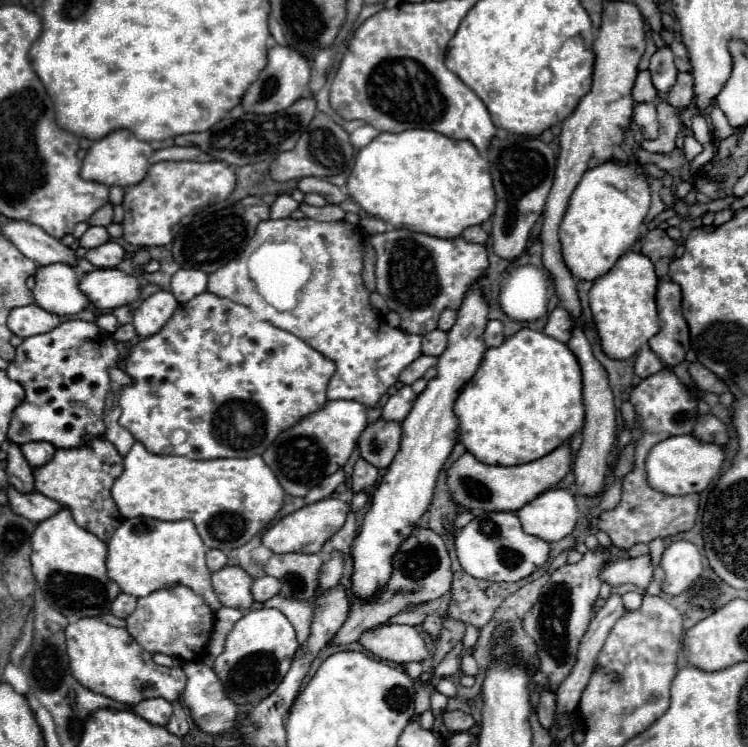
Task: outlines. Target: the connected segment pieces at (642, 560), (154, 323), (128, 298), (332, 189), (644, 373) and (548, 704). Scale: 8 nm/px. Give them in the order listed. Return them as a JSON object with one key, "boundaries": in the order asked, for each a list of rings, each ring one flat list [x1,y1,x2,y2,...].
{"boundaries":[[[651,556,625,558,625,560,619,560,619,562,613,562,613,564,609,562,601,572,601,580,611,584,611,586,633,582,641,590,645,590,649,586,651,578,653,578]],[[159,290,159,292,151,294,149,298,145,298,133,314,133,326,135,326,137,334,141,338,149,338,149,336,157,334,165,326,165,322,173,316,177,306,179,304,177,304,175,296,167,290]],[[99,268,85,274,79,288,99,310,127,306,141,294,139,280,117,268]],[[301,178,299,184,297,184,297,188,299,188,301,192,305,192,305,194,307,194,307,192,317,192,317,194,321,194,329,204,341,204,343,200,347,200,347,194,345,194,343,188,331,184,331,182,323,180,323,178]],[[643,348,637,354,637,360,635,360,635,374,637,376,647,378,651,374,657,374,661,368,663,368,663,362,655,356,655,352,651,348]],[[549,688,541,694,541,700,539,700,539,708,537,708,537,716,539,716,539,722,545,730,551,730,553,726,553,718,555,718,555,692,551,692]]]}

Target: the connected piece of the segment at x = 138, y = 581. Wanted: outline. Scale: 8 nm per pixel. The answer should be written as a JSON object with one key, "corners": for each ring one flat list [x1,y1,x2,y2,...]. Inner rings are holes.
{"corners":[[131,518,125,520,115,530,107,546,109,546,109,554,107,554,109,578,117,582,125,594,139,598,159,588,183,584,187,588,193,588,197,594,201,594,213,610,221,608,221,602,217,600,211,588,211,572,205,564,207,548,191,520,163,522,153,518]]}

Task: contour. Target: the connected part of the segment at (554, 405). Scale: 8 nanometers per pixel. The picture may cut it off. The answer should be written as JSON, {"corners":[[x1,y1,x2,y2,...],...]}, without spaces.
{"corners":[[521,328,517,334,509,336,501,346,487,348,479,370,457,396,453,412,459,420,459,438,463,446,479,462,497,466,533,462,553,452,557,446,567,442,577,430,581,430,585,418,581,398,581,368,573,352,569,352,567,344,543,332]]}

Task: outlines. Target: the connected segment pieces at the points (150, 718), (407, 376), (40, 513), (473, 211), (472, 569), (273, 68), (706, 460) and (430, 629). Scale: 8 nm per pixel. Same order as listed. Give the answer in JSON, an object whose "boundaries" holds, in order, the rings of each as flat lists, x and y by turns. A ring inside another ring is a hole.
{"boundaries":[[[153,698,153,700,143,700,141,704,135,706,135,712,145,718,147,722,155,724,155,726,165,726,171,718,173,706,167,700,161,698]],[[421,354,413,364,409,364,409,366,401,372,399,380,401,380,403,384,413,384,415,380,423,378,423,374,425,374,431,366,435,366,435,364,437,364,437,358,435,358,435,356,425,356,425,354]],[[9,488,9,502,13,512,17,512,19,516,25,516,27,520,39,524,51,516,55,516,63,506,39,492,31,492,31,494,21,494,15,488]],[[413,128,399,134,381,132,357,152,355,166,347,178,349,196,371,216,389,222,393,228,425,232,429,236,457,238,465,228,483,224,495,210,495,190,489,162,469,140,453,140,435,130]],[[483,512,477,514,455,538,457,558,467,574,489,582,517,582,549,558,549,544,537,536,523,532,517,514,513,512]],[[277,44,269,50,267,66,261,70,259,78,249,86,241,106,247,112,257,112,257,114,275,114,279,110,285,110,287,106,291,106,293,102,297,102,299,98,305,96,309,76,311,76,311,70,309,70,307,58,289,46]],[[671,436,657,442,645,460,647,484,669,496,683,496,691,492,701,492,709,486,709,482,719,472,725,460,725,450,717,448,717,444,697,444,693,436]],[[429,614,425,620,423,620,423,630,431,636,431,638,439,638,439,632,441,632,441,626,443,626,443,616,439,614]]]}

